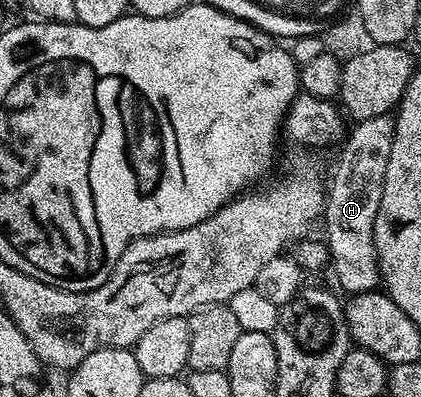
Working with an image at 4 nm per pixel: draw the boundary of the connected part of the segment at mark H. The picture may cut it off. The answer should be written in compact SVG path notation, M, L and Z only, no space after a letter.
M390 114L354 124L341 145L333 185L328 186L325 195L323 221L327 223L325 244L329 250L329 261L332 269L335 269L338 283L351 295L376 290L381 281L376 257L375 225L394 136L395 120Z

